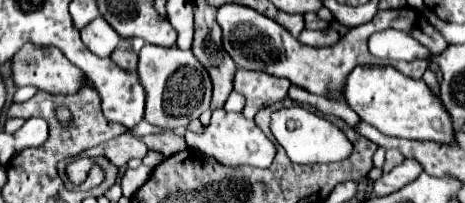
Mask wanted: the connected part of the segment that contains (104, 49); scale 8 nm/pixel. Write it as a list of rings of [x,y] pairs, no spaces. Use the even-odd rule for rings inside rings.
[[[100,17],[88,23],[88,27],[84,27],[80,33],[84,45],[98,57],[110,57],[110,53],[120,43],[120,35],[116,35],[116,31],[112,31],[112,27],[108,27],[108,23],[104,23]]]

